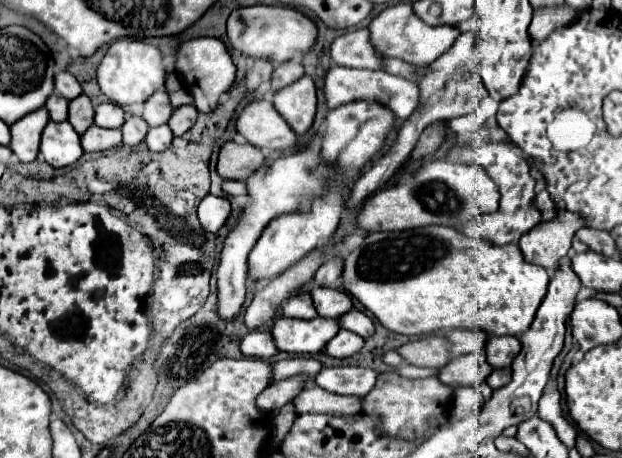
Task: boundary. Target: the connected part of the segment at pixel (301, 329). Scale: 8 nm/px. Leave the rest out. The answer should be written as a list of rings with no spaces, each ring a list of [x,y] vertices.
[[[277,318],[271,336],[277,350],[289,354],[315,354],[325,348],[325,344],[339,332],[339,324],[329,318],[297,320],[297,318]]]

